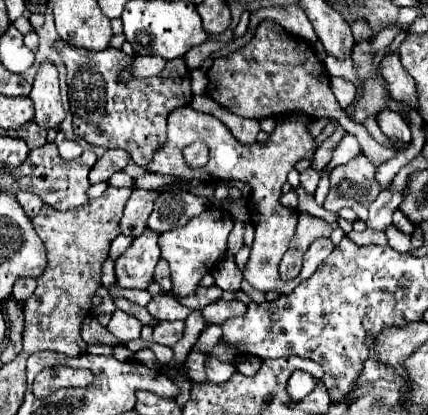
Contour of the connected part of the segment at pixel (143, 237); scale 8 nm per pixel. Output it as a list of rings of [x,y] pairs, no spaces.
[[[147,229],[133,239],[131,247],[115,261],[117,285],[125,289],[147,289],[153,281],[153,271],[159,261],[157,231]]]

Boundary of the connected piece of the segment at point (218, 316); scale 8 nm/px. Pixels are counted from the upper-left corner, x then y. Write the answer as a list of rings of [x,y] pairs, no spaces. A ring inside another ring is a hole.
[[[215,301],[213,305],[207,305],[205,309],[201,309],[203,317],[207,323],[217,323],[221,325],[223,321],[227,321],[229,317],[237,317],[243,315],[247,311],[247,305],[241,301]]]

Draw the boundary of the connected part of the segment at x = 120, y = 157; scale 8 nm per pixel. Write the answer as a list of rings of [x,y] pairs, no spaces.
[[[121,149],[105,151],[103,157],[97,159],[97,163],[93,165],[93,169],[91,169],[91,173],[89,173],[89,181],[91,181],[91,183],[107,181],[113,173],[121,171],[129,161],[131,161],[129,153],[125,153],[125,151],[121,151]]]

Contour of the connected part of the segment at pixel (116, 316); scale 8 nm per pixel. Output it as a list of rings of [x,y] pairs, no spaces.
[[[119,309],[113,313],[107,329],[109,329],[109,333],[113,333],[117,337],[119,343],[139,339],[139,335],[141,335],[141,323],[135,317],[131,317]]]

